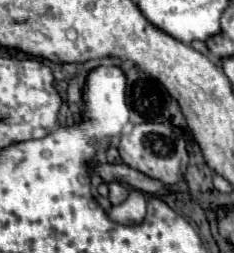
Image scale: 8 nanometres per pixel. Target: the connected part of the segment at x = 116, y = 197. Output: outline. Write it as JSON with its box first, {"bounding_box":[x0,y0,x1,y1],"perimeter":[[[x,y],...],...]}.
{"bounding_box":[109,183,129,205],"perimeter":[[[109,183],[109,201],[113,203],[113,205],[119,205],[119,203],[123,203],[125,199],[127,199],[127,195],[129,195],[129,189],[123,185],[123,183]]]}

